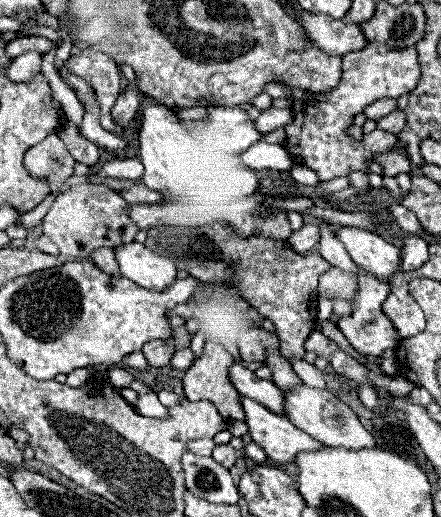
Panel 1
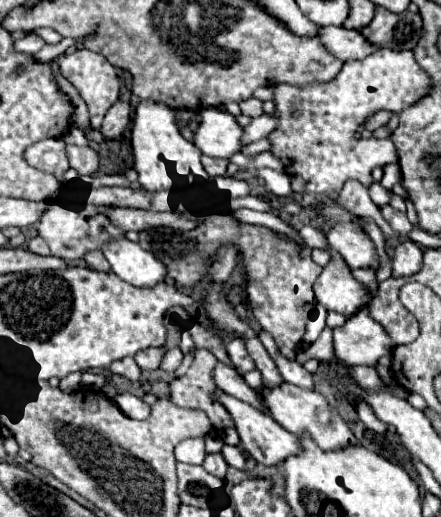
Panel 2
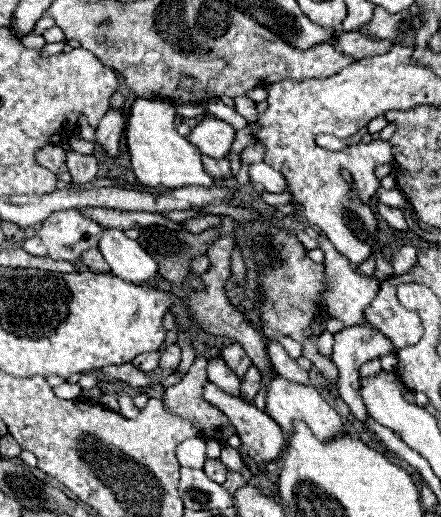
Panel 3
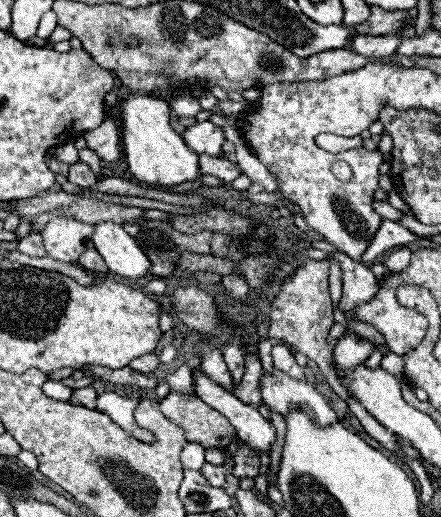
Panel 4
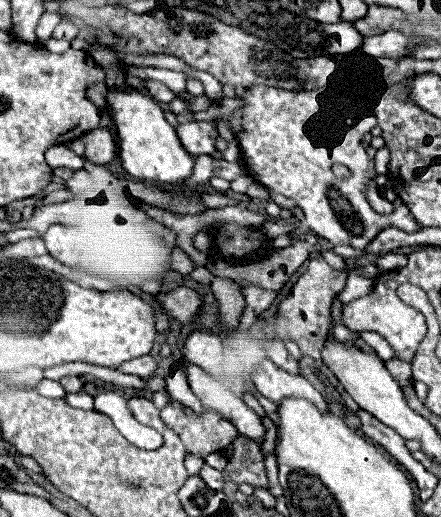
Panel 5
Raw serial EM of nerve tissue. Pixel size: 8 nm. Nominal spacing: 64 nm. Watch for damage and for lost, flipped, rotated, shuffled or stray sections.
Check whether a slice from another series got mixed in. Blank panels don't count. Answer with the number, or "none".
none

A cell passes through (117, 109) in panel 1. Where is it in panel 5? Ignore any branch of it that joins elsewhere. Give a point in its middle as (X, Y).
(100, 145)

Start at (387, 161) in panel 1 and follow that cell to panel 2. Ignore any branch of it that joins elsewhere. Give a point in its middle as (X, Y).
(392, 176)

